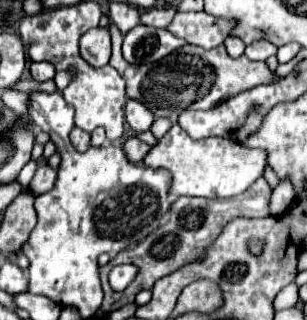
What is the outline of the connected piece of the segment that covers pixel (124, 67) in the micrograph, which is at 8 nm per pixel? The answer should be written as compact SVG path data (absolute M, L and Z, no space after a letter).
M111 23L113 55L111 55L109 65L115 67L119 71L119 75L127 81L127 97L145 103L153 111L153 115L169 117L171 121L175 121L179 117L179 113L185 109L211 109L217 103L221 103L229 97L235 97L255 85L275 83L281 79L263 61L249 61L245 55L241 55L237 59L229 57L225 51L225 45L219 45L209 51L187 45L187 49L183 49L183 53L177 53L171 59L165 59L159 63L131 65L121 55L121 39L117 39L117 35L121 35L121 31Z

